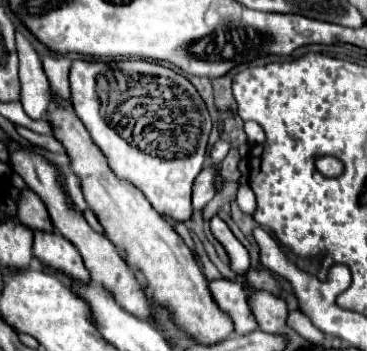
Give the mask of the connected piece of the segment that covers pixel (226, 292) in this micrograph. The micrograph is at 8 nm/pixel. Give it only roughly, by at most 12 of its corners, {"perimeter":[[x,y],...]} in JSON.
{"perimeter":[[231,279],[209,283],[217,305],[235,323],[235,333],[257,329],[245,285]]}

